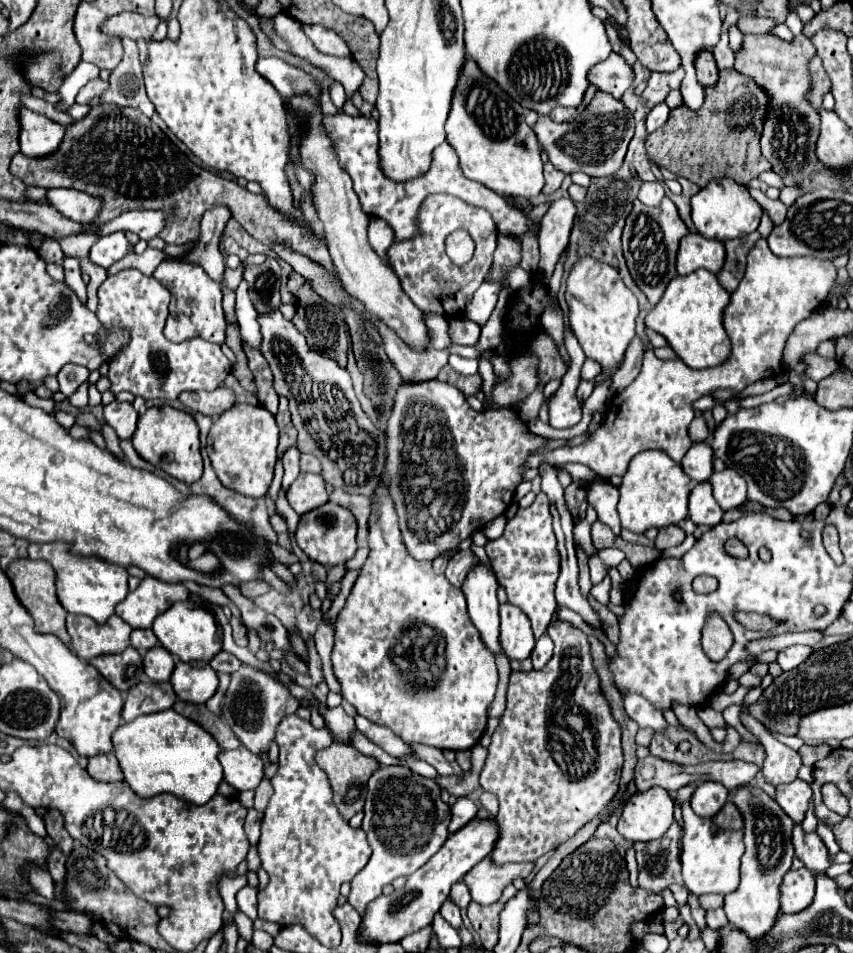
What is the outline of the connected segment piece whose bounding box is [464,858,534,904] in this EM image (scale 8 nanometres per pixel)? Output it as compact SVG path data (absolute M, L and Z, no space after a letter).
M488 858L482 860L478 866L474 866L464 882L470 888L472 900L478 904L492 904L500 898L502 890L514 880L514 878L528 878L528 874L534 870L534 864L506 864L496 866Z

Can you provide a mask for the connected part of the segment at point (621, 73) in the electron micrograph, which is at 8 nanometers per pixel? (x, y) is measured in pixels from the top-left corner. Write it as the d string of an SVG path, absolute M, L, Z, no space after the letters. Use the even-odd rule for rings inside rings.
M612 52L606 60L592 66L588 72L588 82L620 100L634 82L634 70L618 54Z

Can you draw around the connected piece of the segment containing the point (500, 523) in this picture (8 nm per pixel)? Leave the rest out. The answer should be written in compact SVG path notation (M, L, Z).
M500 516L500 518L492 520L492 522L488 522L486 528L484 528L486 538L488 538L488 540L496 540L496 538L504 532L504 526L506 526L506 516Z

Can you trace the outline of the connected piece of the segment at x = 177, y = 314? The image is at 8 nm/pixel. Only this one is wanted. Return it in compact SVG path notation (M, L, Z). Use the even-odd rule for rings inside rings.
M162 262L154 274L152 274L160 284L164 284L170 294L170 314L166 320L164 334L172 342L184 342L190 338L202 338L214 344L224 344L226 340L226 320L222 312L222 292L220 286L210 278L204 276L202 268L196 268L196 264L184 264L184 262Z

